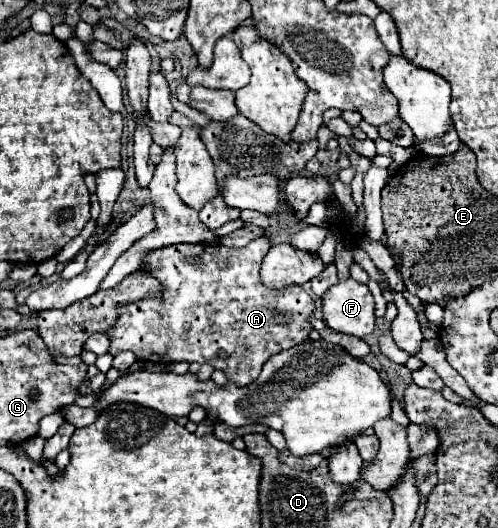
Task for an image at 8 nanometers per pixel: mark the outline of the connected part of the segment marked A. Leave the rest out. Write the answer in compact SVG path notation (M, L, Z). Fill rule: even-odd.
M257 237L257 239L253 239L253 241L251 241L247 247L243 247L243 249L229 249L229 247L223 247L223 245L191 245L191 243L177 243L177 245L167 245L167 247L161 247L161 249L149 251L149 253L143 257L139 269L149 271L149 273L159 281L159 285L161 285L161 297L157 299L155 295L147 295L147 297L143 297L143 299L137 301L137 303L127 303L127 305L123 305L123 309L119 311L117 323L105 331L105 335L111 339L109 353L111 353L111 355L117 355L117 353L121 353L121 351L133 351L139 361L155 361L155 363L163 363L163 365L173 363L173 361L213 363L215 369L223 369L223 371L229 375L229 379L233 379L233 381L239 383L239 385L245 385L245 383L255 381L257 375L259 375L259 371L261 371L261 367L263 367L263 363L265 363L271 355L277 355L277 353L281 353L283 349L291 349L291 347L295 347L295 345L299 345L299 343L303 343L303 341L309 339L311 327L309 327L307 317L309 317L309 315L313 313L313 309L315 309L313 297L311 297L309 293L305 293L303 287L291 285L287 291L273 291L273 289L269 289L269 287L265 287L265 285L261 283L261 279L259 279L259 265L261 265L265 253L269 251L269 247L271 247L271 245L267 243L265 237ZM219 351L225 351L227 357L225 357L225 359L219 359Z

